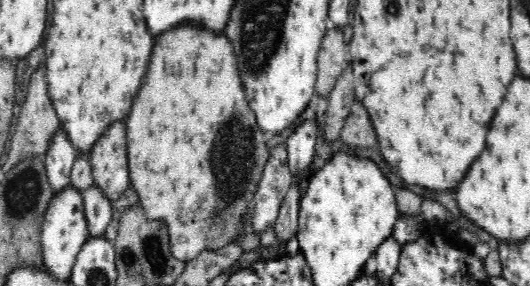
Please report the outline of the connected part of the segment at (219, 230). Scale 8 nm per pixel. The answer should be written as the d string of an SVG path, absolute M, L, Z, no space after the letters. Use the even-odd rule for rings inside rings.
M183 27L163 35L153 53L155 55L151 57L151 65L147 69L149 73L143 83L145 87L139 91L139 97L127 117L130 187L135 190L137 203L145 218L155 223L161 221L163 228L167 228L171 256L189 265L189 262L203 257L203 252L217 253L230 245L239 245L237 241L249 231L247 217L255 205L260 179L271 153L265 143L267 137L263 131L259 131L255 115L247 107L243 87L237 87L237 63L225 37L219 37L215 41L211 33Z

